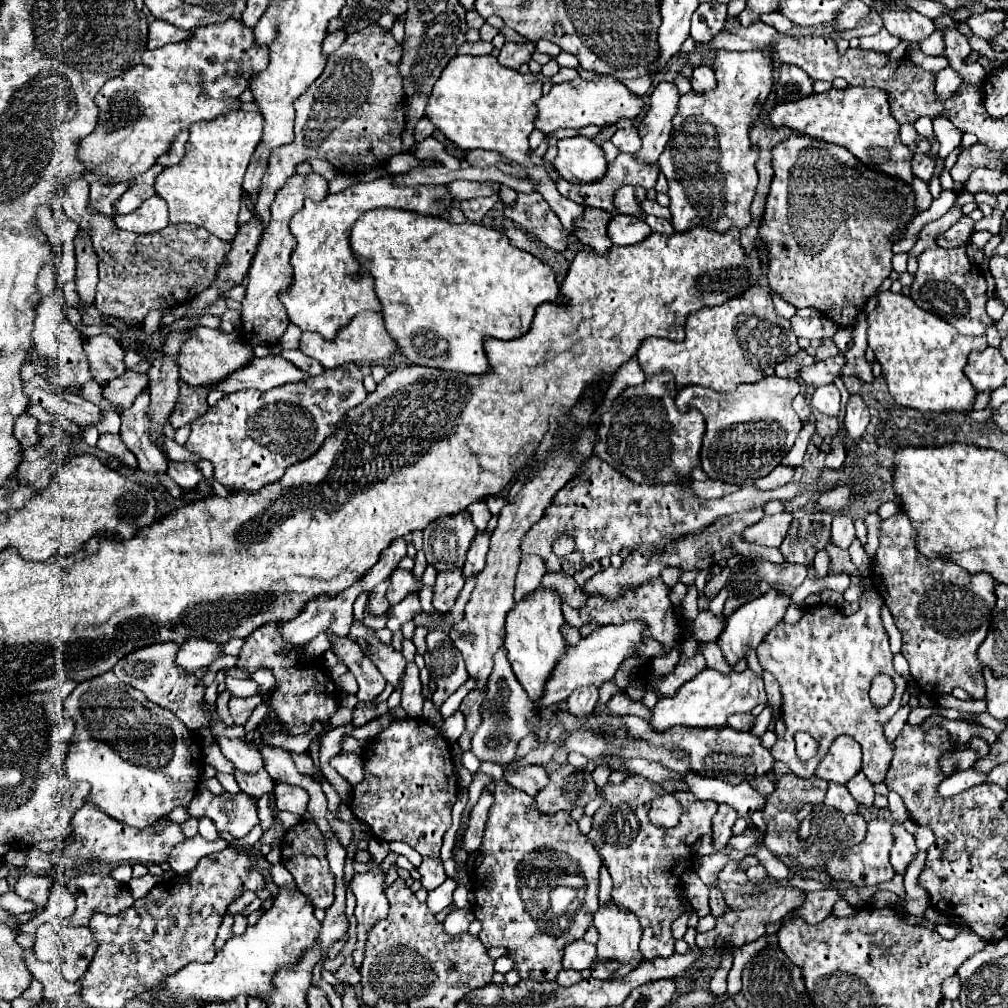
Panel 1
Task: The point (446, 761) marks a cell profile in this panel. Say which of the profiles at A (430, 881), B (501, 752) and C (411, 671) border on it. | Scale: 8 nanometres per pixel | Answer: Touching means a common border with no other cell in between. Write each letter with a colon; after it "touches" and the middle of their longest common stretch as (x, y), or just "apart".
A: touches (430, 856)
B: apart
C: touches (413, 717)

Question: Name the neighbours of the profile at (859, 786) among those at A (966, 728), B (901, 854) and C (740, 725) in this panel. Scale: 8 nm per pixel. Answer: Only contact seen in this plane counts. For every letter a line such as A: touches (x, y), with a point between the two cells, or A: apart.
A: apart
B: apart
C: apart

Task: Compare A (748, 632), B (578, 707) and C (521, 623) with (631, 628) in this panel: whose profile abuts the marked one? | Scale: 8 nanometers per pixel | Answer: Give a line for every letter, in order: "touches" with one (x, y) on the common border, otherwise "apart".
A: apart
B: touches (583, 686)
C: touches (551, 673)

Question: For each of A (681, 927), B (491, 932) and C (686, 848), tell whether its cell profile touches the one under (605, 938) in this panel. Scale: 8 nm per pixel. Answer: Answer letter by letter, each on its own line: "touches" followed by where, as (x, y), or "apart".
A: apart
B: touches (594, 914)
C: touches (637, 920)

